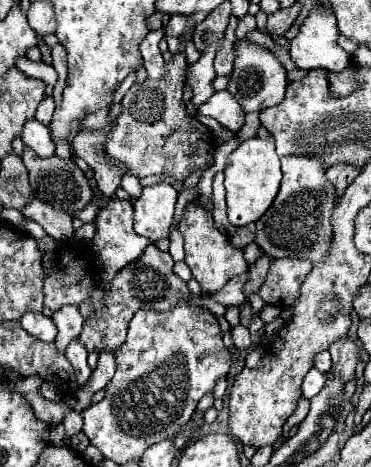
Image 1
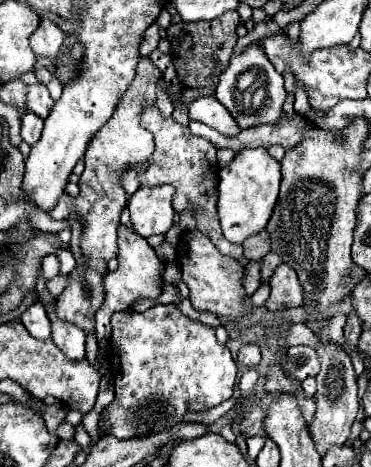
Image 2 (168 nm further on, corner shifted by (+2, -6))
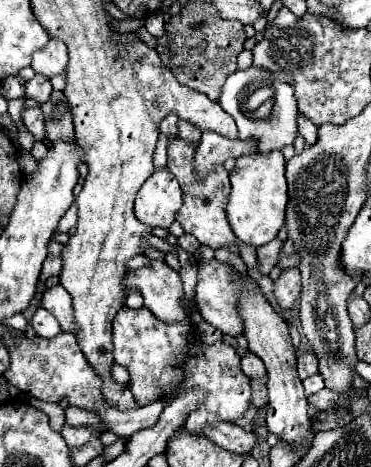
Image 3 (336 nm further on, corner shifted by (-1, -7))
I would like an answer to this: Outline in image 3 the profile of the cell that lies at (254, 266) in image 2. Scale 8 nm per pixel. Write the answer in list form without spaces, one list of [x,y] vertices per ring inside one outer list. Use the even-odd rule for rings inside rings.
[[[275,238],[275,240],[271,240],[269,244],[265,244],[265,246],[261,246],[261,248],[257,250],[259,270],[261,270],[263,274],[269,274],[271,268],[279,262],[279,252],[281,252],[281,248],[283,248],[283,240]]]

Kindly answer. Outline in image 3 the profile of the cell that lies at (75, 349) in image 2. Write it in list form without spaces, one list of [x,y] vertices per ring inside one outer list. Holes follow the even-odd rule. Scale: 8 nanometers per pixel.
[[[51,286],[45,290],[41,298],[41,306],[49,310],[61,324],[63,332],[73,332],[75,322],[73,322],[73,306],[71,306],[71,296],[63,286]]]

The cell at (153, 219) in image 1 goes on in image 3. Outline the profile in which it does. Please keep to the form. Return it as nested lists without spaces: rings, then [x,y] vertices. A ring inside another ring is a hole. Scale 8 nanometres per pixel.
[[[167,168],[155,170],[145,184],[139,188],[135,198],[137,218],[155,228],[169,228],[175,222],[175,214],[183,204],[183,192],[179,182],[169,174]]]

